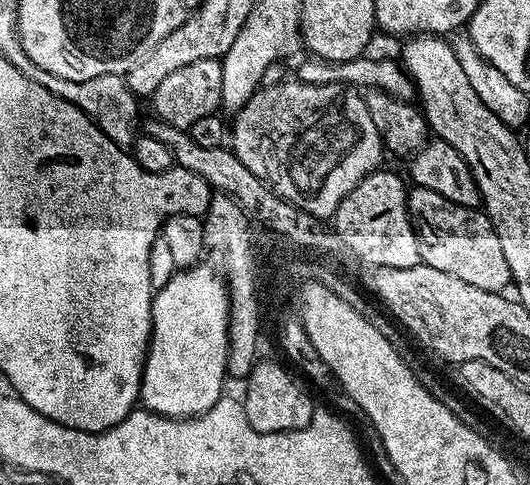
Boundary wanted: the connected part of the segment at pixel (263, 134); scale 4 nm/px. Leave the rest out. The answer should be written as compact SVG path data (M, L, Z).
M286 80L277 86L266 86L258 90L252 100L243 109L238 110L232 120L234 122L231 122L231 149L239 156L239 160L243 160L243 164L247 164L247 168L251 168L251 172L262 175L278 196L287 199L291 204L295 204L303 212L307 212L312 218L318 220L332 219L333 215L337 213L339 204L351 192L351 188L358 186L368 174L372 174L382 165L383 143L375 128L375 123L371 120L371 112L367 112L367 104L362 91L344 82L307 84L300 80Z

